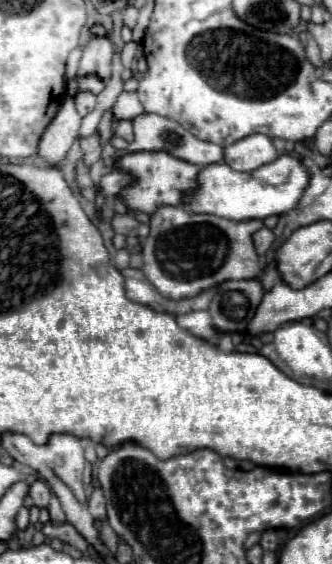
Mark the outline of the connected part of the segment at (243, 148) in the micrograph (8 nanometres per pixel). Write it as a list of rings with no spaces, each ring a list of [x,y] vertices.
[[[249,135],[225,147],[223,163],[227,163],[235,171],[255,171],[257,167],[271,163],[277,159],[277,151],[273,141],[267,135]]]

